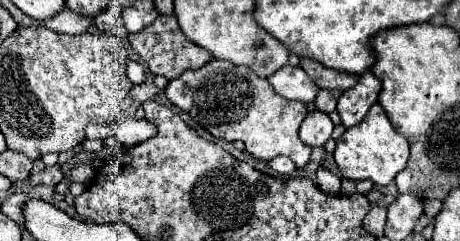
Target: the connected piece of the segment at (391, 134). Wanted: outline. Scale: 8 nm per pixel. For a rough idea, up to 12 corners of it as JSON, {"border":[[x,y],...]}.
{"border":[[385,110],[337,140],[343,178],[387,186],[407,166],[409,142]]}

